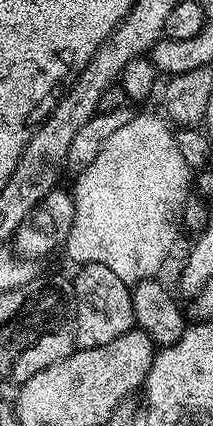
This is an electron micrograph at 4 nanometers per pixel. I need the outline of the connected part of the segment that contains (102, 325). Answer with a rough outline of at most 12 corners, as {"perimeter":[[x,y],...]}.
{"perimeter":[[104,265],[72,279],[81,351],[133,330],[129,284]]}

